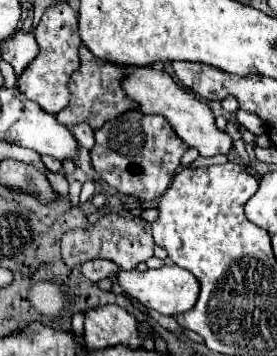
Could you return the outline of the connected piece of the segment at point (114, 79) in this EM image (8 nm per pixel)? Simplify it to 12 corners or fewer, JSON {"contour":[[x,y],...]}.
{"contour":[[80,48],[68,106],[56,114],[94,130],[136,110],[120,80],[124,68]]}

